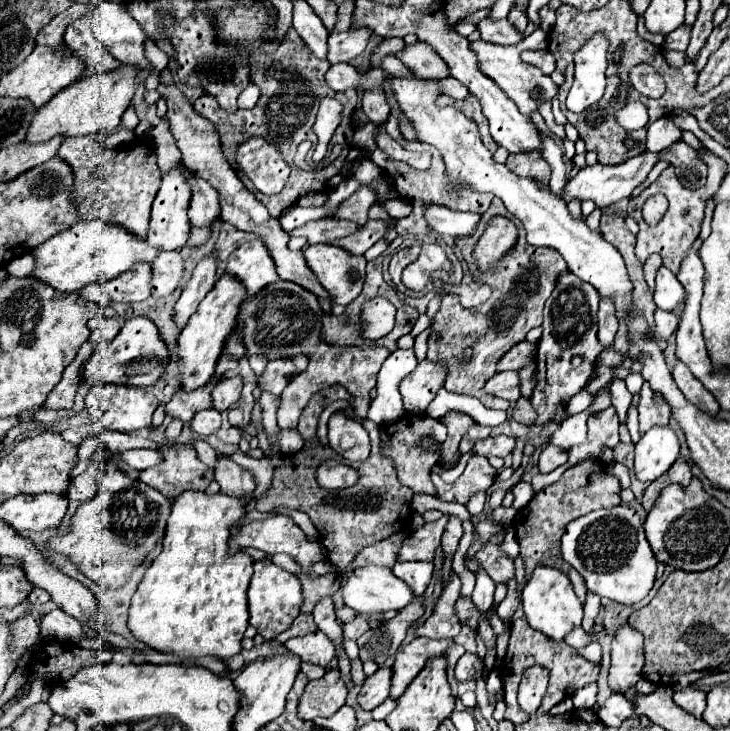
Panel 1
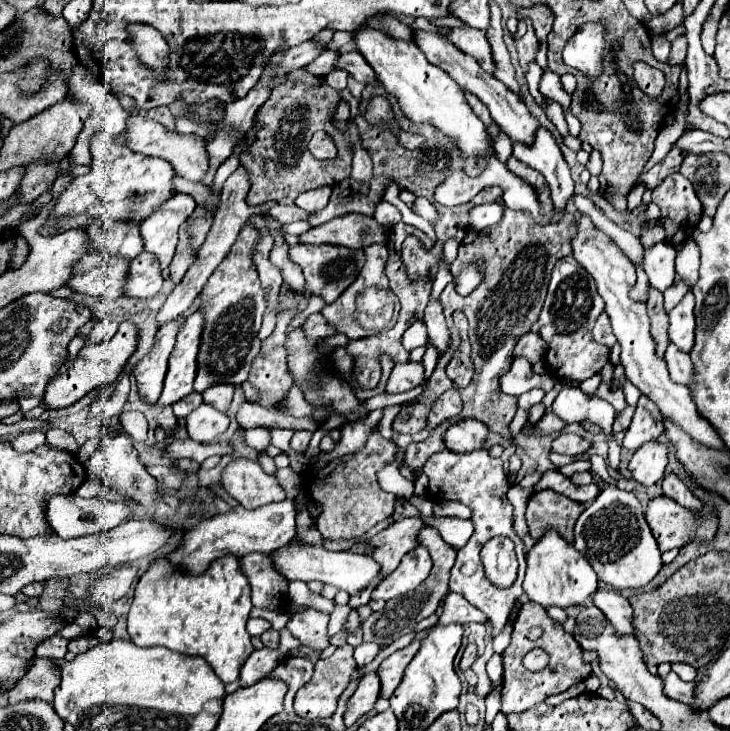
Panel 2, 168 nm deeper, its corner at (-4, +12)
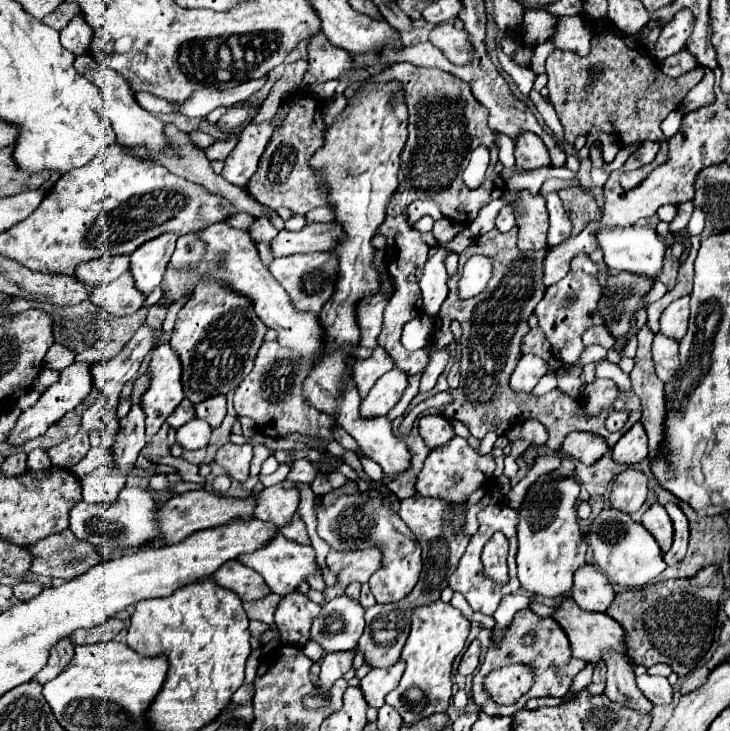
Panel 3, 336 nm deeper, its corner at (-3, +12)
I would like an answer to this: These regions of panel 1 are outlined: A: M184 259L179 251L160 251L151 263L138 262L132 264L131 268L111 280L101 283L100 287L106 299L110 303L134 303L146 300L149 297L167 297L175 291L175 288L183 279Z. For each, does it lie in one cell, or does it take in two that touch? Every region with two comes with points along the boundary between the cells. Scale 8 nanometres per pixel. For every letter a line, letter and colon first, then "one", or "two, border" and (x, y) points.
A: two, border (151, 263), (149, 283), (151, 296)

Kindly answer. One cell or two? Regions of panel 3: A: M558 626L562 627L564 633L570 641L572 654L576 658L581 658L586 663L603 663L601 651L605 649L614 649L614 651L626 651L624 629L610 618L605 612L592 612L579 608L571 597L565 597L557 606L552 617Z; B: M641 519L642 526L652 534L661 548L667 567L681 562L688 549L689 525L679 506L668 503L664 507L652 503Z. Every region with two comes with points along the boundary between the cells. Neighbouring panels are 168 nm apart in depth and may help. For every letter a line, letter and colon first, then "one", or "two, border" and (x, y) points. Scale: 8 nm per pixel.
A: one
B: two, border (665, 507), (665, 512), (673, 528), (673, 538), (671, 546), (663, 553)

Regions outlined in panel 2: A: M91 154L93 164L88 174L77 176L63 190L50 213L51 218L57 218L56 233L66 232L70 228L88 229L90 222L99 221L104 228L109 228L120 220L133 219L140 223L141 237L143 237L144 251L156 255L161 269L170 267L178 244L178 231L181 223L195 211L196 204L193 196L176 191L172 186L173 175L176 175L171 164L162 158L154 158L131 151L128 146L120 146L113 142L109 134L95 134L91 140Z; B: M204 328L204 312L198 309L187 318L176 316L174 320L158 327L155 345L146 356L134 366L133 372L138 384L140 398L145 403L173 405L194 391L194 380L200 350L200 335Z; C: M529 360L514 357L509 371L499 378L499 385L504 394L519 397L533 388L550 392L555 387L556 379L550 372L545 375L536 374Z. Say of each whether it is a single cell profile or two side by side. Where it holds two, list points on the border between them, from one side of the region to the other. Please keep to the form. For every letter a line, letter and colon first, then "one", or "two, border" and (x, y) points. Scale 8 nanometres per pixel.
A: two, border (175, 190), (158, 206), (140, 223)
B: two, border (185, 319), (176, 334), (174, 346), (167, 358), (167, 368), (158, 402)
C: one

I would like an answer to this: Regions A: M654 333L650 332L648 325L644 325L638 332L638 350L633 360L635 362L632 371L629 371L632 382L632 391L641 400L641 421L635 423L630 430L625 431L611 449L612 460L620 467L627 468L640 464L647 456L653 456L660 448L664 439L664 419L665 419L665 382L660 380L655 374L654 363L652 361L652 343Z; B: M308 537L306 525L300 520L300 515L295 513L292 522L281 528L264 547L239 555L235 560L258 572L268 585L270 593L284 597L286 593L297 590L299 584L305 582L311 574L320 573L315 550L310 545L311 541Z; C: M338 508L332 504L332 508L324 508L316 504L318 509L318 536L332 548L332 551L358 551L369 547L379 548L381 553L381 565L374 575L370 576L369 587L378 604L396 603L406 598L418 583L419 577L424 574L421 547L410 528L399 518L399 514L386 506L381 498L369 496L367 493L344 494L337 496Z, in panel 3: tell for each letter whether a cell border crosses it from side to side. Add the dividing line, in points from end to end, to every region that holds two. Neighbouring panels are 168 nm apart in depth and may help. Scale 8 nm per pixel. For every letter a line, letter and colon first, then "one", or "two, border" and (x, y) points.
A: two, border (641, 421), (647, 438), (650, 455)
B: two, border (278, 531), (294, 541), (309, 545)
C: one

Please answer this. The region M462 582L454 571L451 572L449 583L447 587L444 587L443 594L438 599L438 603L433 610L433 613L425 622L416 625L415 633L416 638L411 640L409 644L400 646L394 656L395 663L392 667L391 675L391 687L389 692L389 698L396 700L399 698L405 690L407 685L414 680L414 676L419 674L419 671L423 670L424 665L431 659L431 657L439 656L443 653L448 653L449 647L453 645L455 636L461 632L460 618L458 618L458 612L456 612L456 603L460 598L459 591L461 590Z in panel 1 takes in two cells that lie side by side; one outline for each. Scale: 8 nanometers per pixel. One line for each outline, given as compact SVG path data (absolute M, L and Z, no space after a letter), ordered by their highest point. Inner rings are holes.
M454 571L451 572L449 583L444 587L443 594L433 613L425 622L416 625L417 637L423 636L428 639L455 639L461 632L460 618L456 612L456 603L460 598L462 582Z
M421 636L400 646L394 656L389 698L399 698L407 690L407 685L414 680L414 676L423 670L427 661L431 657L448 653L453 643L453 639L428 639Z

